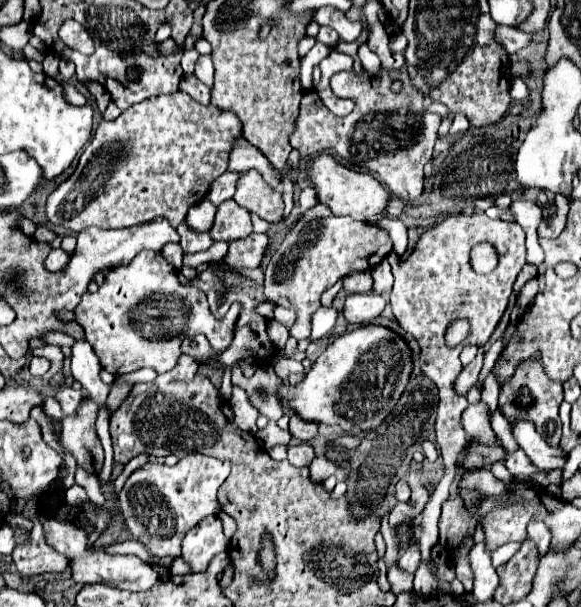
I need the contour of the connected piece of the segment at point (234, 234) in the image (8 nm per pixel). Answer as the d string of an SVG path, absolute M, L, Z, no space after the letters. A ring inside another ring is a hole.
M227 200L217 208L215 224L209 230L209 236L213 240L223 240L223 242L233 242L247 238L253 232L251 228L251 216L245 208L237 206L233 200Z

